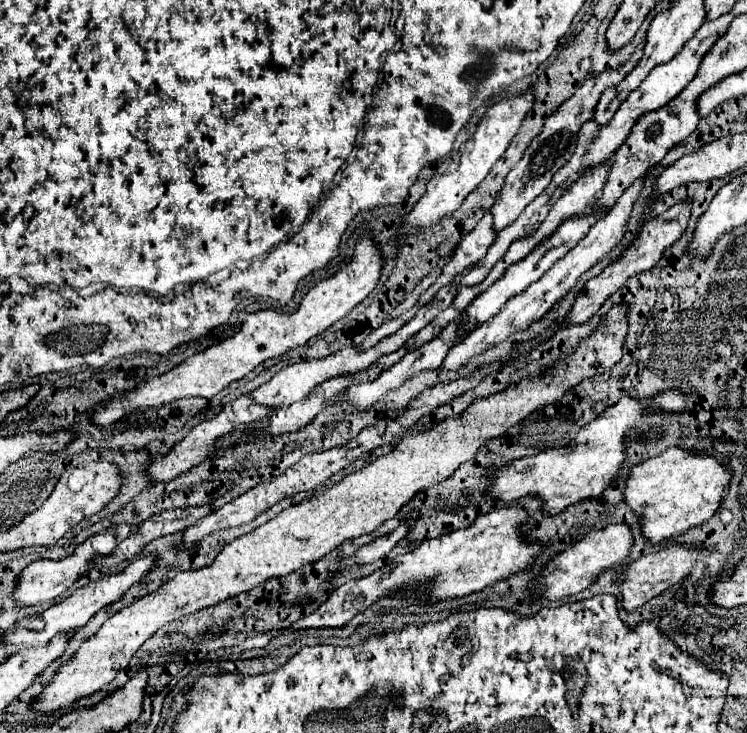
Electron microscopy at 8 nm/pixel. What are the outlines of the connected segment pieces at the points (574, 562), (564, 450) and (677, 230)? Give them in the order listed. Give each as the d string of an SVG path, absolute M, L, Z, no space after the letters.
M613 523L613 525L607 525L605 529L591 531L581 541L573 543L569 549L565 549L553 561L547 563L547 567L541 573L543 597L561 599L561 597L577 595L577 593L585 591L591 583L595 583L595 579L603 571L607 571L615 565L623 565L625 559L629 557L631 549L633 549L633 535L631 535L629 525L625 525L625 523Z
M663 389L663 393L657 393L647 401L623 397L615 405L607 407L597 421L585 425L569 445L533 457L517 459L497 471L497 479L489 487L489 495L501 501L515 501L523 495L539 495L549 515L555 515L583 499L597 499L621 471L621 465L627 459L625 433L627 429L631 429L631 425L637 425L639 421L643 421L643 417L647 417L645 409L651 409L655 417L671 417L683 413L685 407L687 395L679 393L679 389Z
M679 203L679 205L671 207L669 211L661 213L657 219L651 219L651 221L641 229L641 235L633 241L633 245L631 245L615 263L611 263L599 277L591 279L591 281L583 287L583 291L579 293L579 297L577 297L577 301L575 301L573 309L571 309L571 313L567 315L567 319L569 319L571 323L585 323L585 321L589 321L589 319L599 311L599 307L603 305L605 299L609 299L611 295L615 295L615 293L621 291L621 287L625 285L625 281L627 281L629 277L639 275L639 273L651 269L651 267L663 257L663 251L665 251L669 245L673 245L673 243L683 235L685 227L687 227L687 221L689 221L689 215L691 215L689 205Z

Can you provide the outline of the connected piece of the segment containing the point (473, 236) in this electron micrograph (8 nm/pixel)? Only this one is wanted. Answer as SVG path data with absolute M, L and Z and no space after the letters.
M485 213L485 217L475 225L475 229L473 229L471 233L467 233L467 235L459 241L459 245L457 245L455 251L451 253L451 259L449 259L449 263L443 267L443 271L441 271L441 275L437 277L437 281L435 281L425 293L419 295L419 301L415 303L413 311L417 311L417 309L421 309L423 305L427 305L427 303L435 297L435 293L437 293L441 287L445 287L447 283L451 283L453 277L459 275L465 267L469 267L469 265L473 265L475 261L483 259L483 255L487 253L487 249L491 247L493 241L495 241L493 217L491 217L491 213Z

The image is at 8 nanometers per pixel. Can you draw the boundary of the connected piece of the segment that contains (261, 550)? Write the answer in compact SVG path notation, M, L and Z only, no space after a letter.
M613 305L605 319L599 323L597 331L583 339L573 355L555 365L553 375L535 377L499 395L477 399L459 417L449 417L423 433L403 437L395 451L379 457L363 469L357 469L335 487L313 495L309 501L285 509L275 519L225 545L209 567L179 571L157 591L147 593L127 607L121 607L99 627L93 637L83 641L83 645L67 663L57 669L53 681L45 685L43 693L29 701L31 713L37 717L51 715L63 707L71 707L83 697L101 691L117 677L121 669L129 665L133 653L165 623L225 601L227 597L249 591L271 577L281 577L295 569L301 569L307 563L315 563L335 551L343 541L375 531L387 519L393 519L399 509L407 505L419 491L443 483L459 469L459 465L473 461L479 447L483 447L489 439L495 439L509 427L519 425L535 409L557 401L567 389L575 387L583 379L611 369L623 355L621 347L625 333L627 307Z

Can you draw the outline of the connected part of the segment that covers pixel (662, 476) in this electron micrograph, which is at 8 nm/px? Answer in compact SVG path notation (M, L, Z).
M671 447L663 455L631 469L623 499L641 517L643 535L651 543L661 543L709 521L725 499L731 477L731 469L717 455Z

